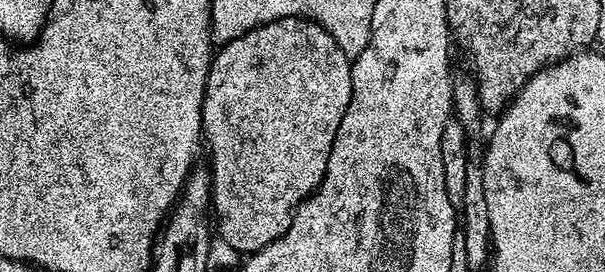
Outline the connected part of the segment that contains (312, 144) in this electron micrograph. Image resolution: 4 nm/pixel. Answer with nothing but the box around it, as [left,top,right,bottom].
[202,18,352,256]

